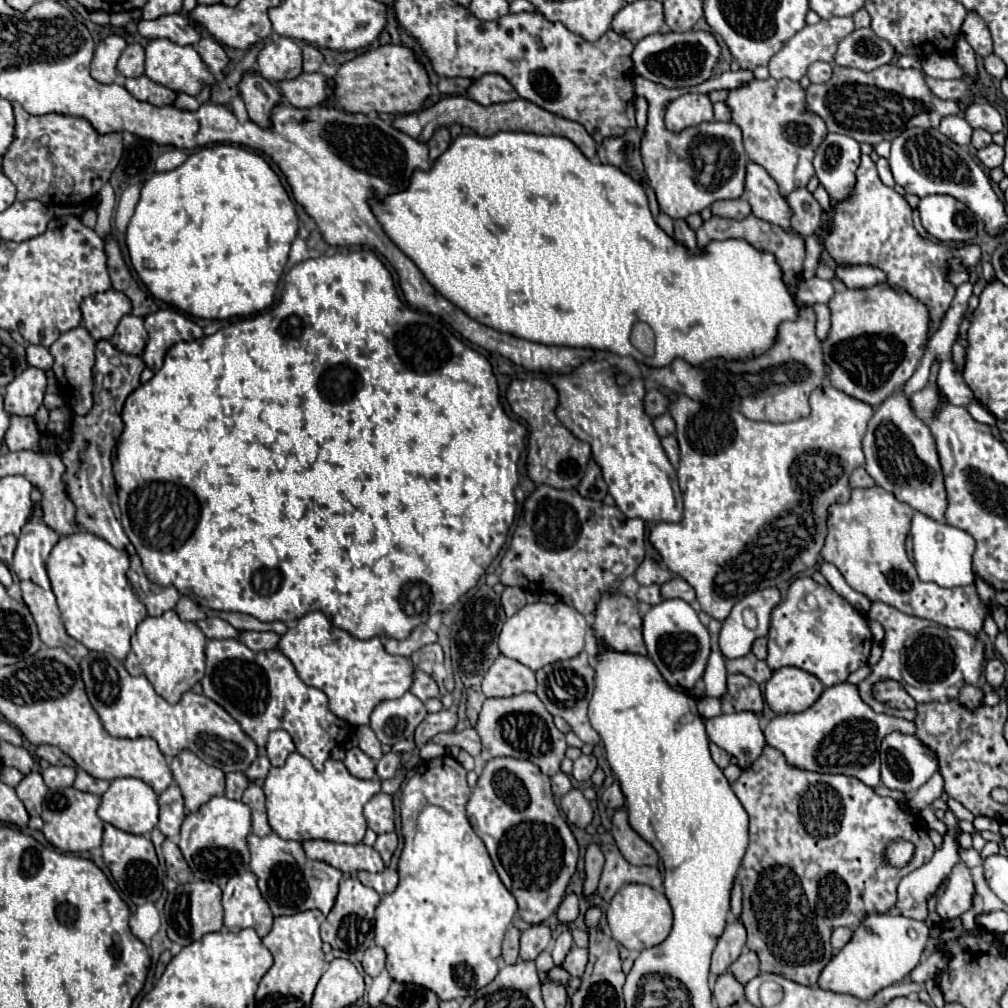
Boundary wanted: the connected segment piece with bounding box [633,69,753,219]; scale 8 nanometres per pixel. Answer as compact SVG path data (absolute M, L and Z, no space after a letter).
M727 71L715 75L695 87L675 87L669 89L665 85L653 83L645 77L635 77L633 87L635 95L645 97L649 103L649 123L641 141L641 157L645 165L645 173L649 177L649 185L653 187L659 207L671 219L685 219L691 213L699 213L711 203L719 199L739 199L745 187L745 165L747 153L741 143L739 127L729 123L701 123L695 127L687 127L681 133L671 133L663 125L663 115L667 105L687 92L709 94L712 90L732 90L749 83L753 79L751 71Z

